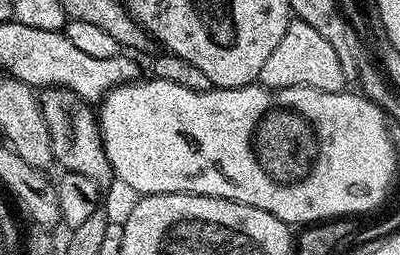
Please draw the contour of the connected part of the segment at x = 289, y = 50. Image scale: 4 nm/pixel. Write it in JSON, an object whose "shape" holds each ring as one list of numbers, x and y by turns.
{"shape":[[293,20,287,32,283,32,283,40,279,40,275,52,271,52,263,63,259,82,269,90,306,86,339,94,346,89,347,75,343,72,343,64,339,64,339,56,335,56,335,48,331,48,331,44,327,44,311,24]]}

